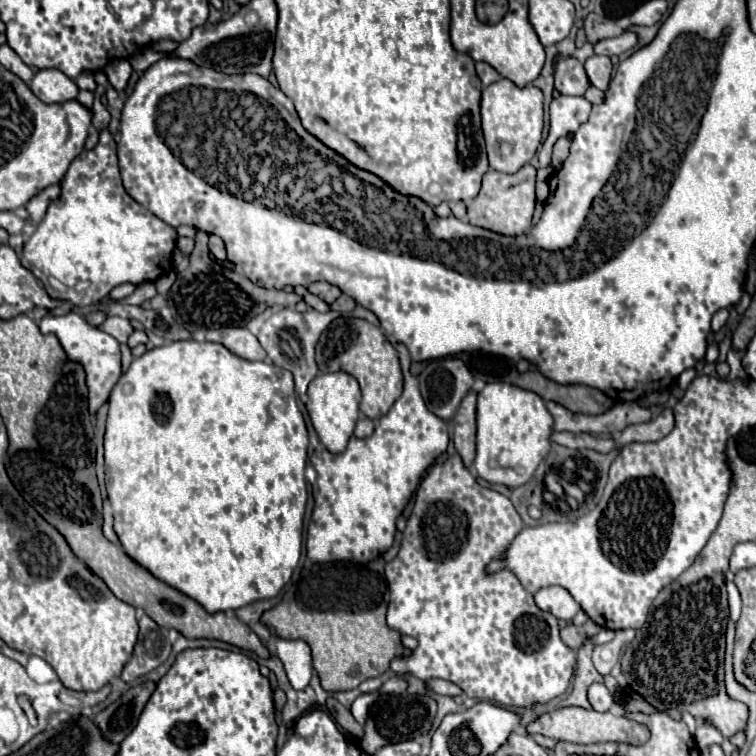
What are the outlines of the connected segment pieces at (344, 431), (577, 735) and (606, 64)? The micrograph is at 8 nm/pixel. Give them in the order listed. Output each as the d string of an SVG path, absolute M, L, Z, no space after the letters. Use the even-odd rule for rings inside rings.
M324 373L318 375L312 385L308 385L308 415L312 419L312 425L320 437L320 441L326 445L330 453L342 453L346 449L348 439L352 437L356 419L358 419L358 405L360 405L360 387L358 381L344 373Z
M562 707L548 713L542 713L524 729L528 735L540 733L546 737L552 737L556 741L570 741L570 743L602 743L602 741L616 741L616 743L630 743L630 745L642 745L648 741L648 729L644 725L630 721L626 717L616 717L612 713L598 713L594 709L582 709L582 707Z
M592 55L586 63L586 75L590 79L590 83L594 87L598 87L600 91L606 91L608 83L610 83L610 73L612 73L612 63L610 57L606 55Z

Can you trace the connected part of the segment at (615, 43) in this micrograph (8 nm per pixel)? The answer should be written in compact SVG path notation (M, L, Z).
M626 31L622 33L620 37L614 37L614 39L608 39L608 41L598 41L594 43L594 53L606 53L606 55L620 55L624 51L628 51L630 47L636 45L636 35Z

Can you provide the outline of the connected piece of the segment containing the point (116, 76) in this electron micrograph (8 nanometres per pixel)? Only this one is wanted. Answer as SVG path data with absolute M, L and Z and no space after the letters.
M120 59L120 61L112 61L104 67L106 75L108 75L108 81L110 85L116 89L116 91L124 91L126 85L128 85L128 79L132 75L132 65L126 61L126 59Z

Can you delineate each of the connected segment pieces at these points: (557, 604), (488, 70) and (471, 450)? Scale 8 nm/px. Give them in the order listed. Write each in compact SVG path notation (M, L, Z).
M544 587L534 595L534 601L542 611L548 611L556 619L564 621L574 619L574 615L580 611L580 605L564 587Z
M476 63L476 71L478 71L478 77L484 87L500 79L500 73L496 69L492 69L488 63Z
M470 391L454 415L454 445L468 467L476 457L476 403L478 393Z

